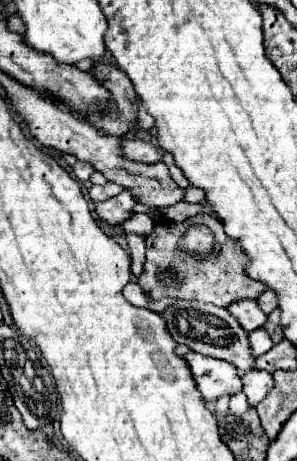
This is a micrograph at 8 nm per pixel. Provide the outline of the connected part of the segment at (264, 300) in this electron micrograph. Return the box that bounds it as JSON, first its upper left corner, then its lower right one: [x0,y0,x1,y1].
[257,290,277,314]

